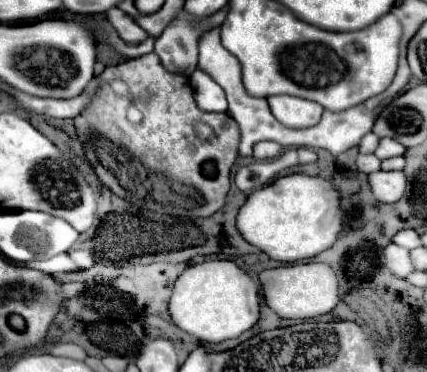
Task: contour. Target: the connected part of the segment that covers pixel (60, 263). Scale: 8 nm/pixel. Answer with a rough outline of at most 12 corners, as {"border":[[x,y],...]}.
{"border":[[67,253],[49,261],[33,261],[27,267],[57,275],[63,271],[77,271]]}

